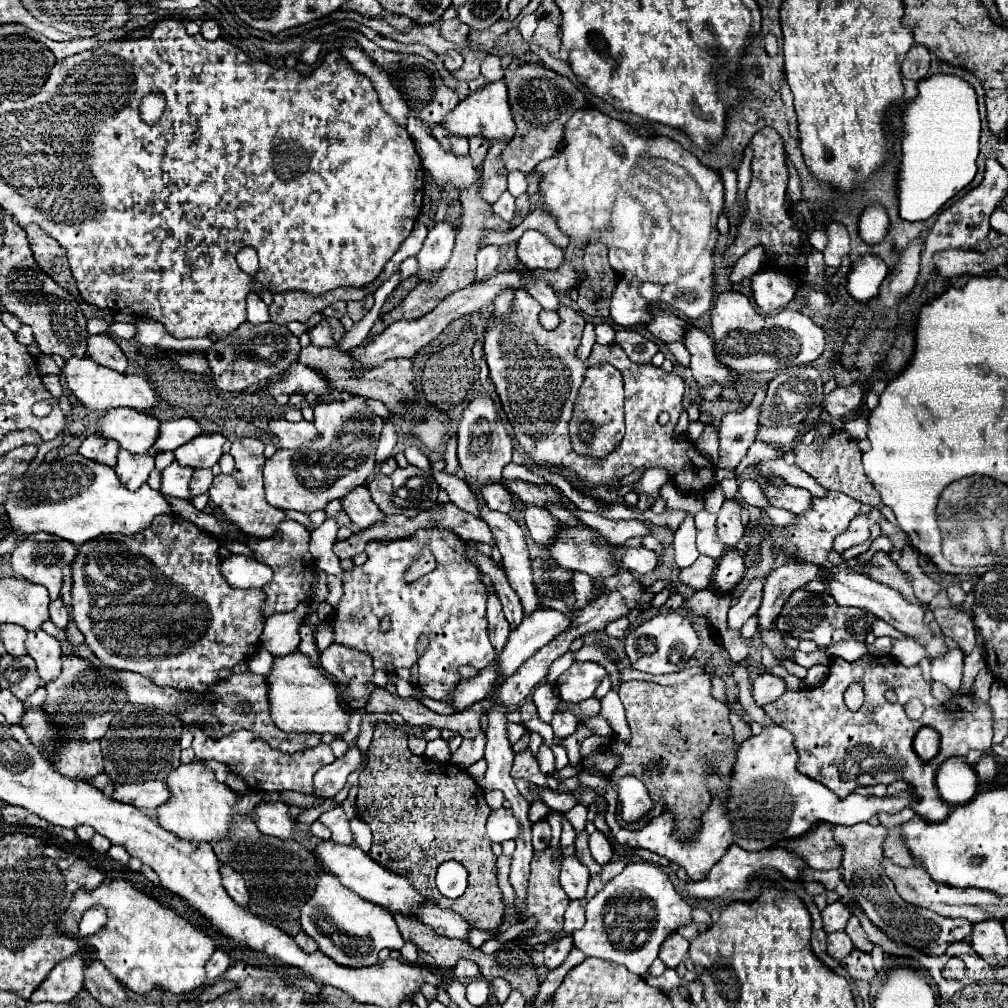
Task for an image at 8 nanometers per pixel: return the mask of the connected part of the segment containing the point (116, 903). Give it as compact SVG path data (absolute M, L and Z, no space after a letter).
M106 880L92 892L76 892L60 920L60 928L68 936L78 936L78 922L92 904L106 908L108 924L98 934L86 936L84 942L96 952L98 960L132 992L146 994L152 988L164 988L174 994L182 994L206 984L204 964L216 950L214 942L174 910L138 892L126 880Z

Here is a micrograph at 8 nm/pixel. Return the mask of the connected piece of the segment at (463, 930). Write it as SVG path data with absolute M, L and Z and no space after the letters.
M430 902L428 906L424 906L424 910L420 910L420 922L432 926L440 936L460 938L460 940L464 940L470 930L470 924L460 914L452 910L442 910L438 906L432 906Z

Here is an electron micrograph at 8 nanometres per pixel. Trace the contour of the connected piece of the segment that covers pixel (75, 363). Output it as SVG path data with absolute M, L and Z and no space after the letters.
M88 356L84 358L70 358L66 366L62 368L66 376L66 384L70 394L90 410L110 410L110 408L120 408L128 406L138 412L148 412L156 404L156 394L154 388L148 384L144 376L130 376L130 374L120 374L114 370L108 370L106 366L100 366L92 362Z

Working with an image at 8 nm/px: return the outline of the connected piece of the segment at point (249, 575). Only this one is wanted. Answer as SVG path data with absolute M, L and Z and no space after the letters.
M228 556L222 562L222 576L234 588L262 588L272 580L272 568L250 556Z

